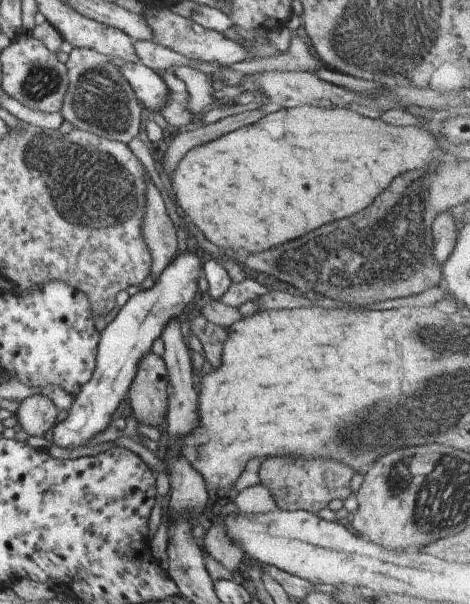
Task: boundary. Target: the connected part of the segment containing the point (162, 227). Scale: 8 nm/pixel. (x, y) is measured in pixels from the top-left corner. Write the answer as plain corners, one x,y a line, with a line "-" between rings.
147,175
145,177
145,213
143,213
143,239
151,253
150,275
155,282
159,279
163,270
175,257
177,257
177,231
175,225
167,214
165,203
159,189

